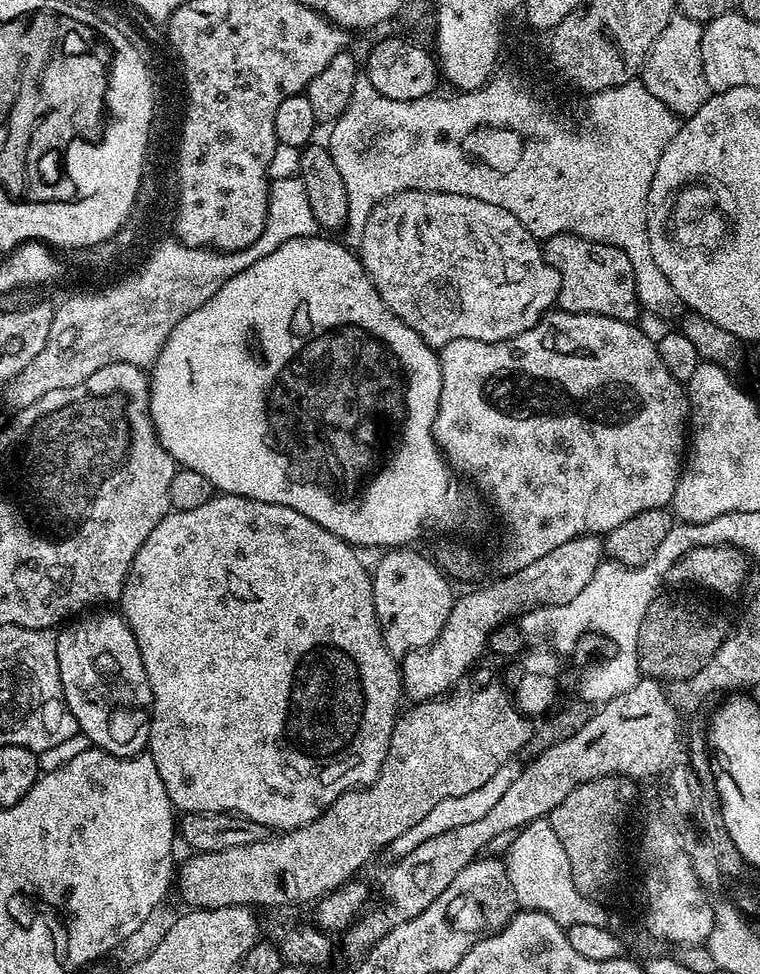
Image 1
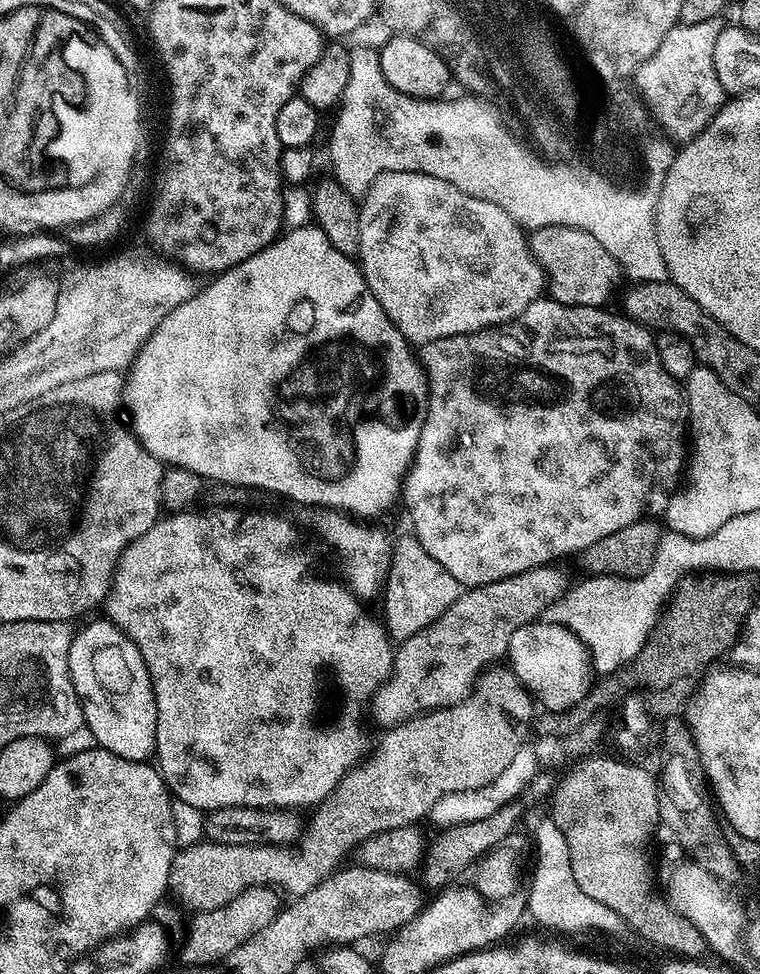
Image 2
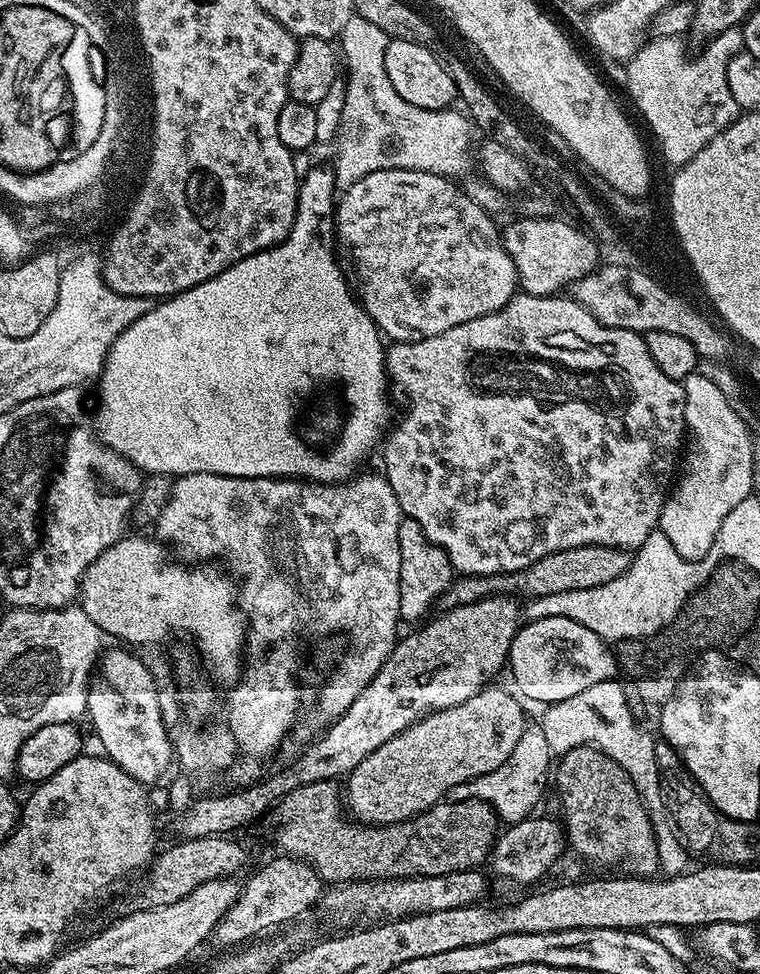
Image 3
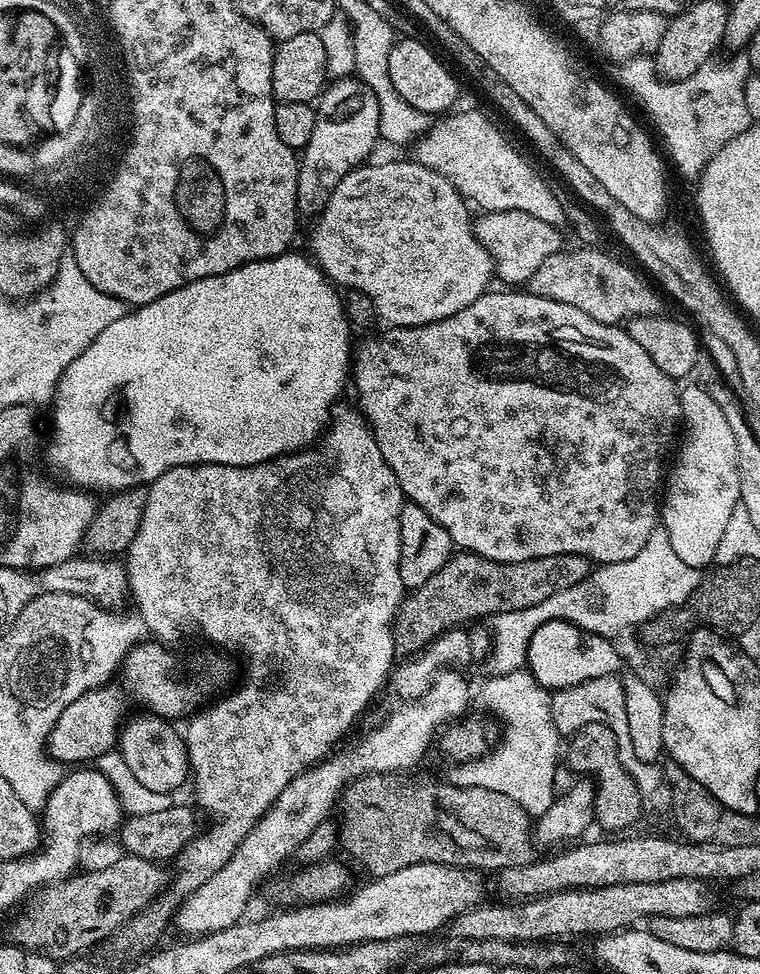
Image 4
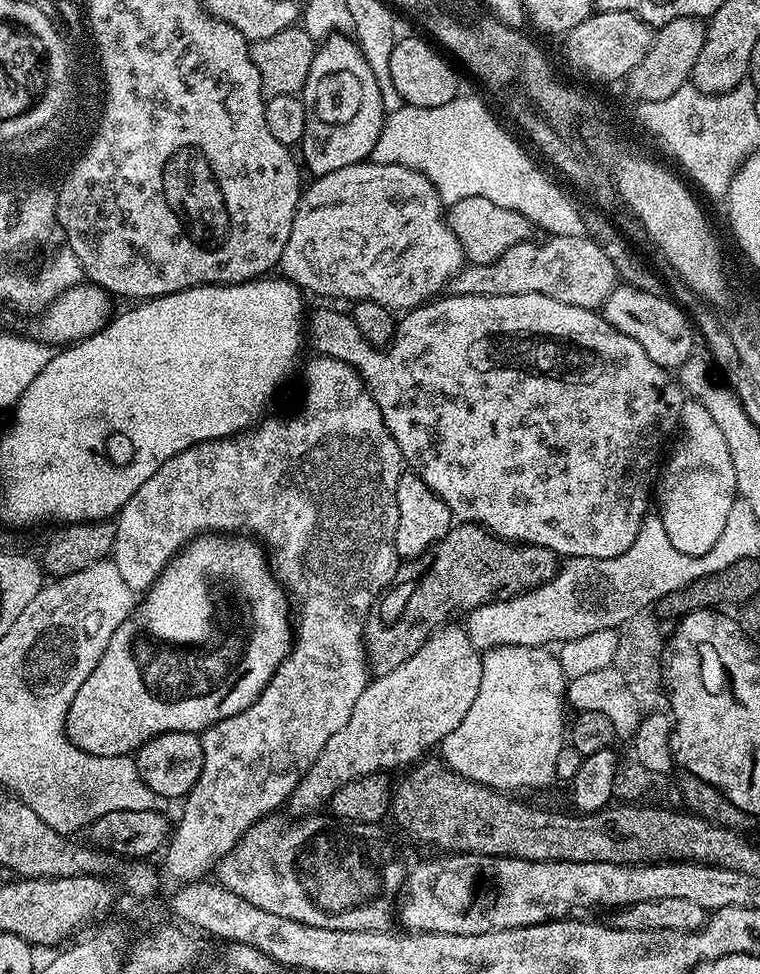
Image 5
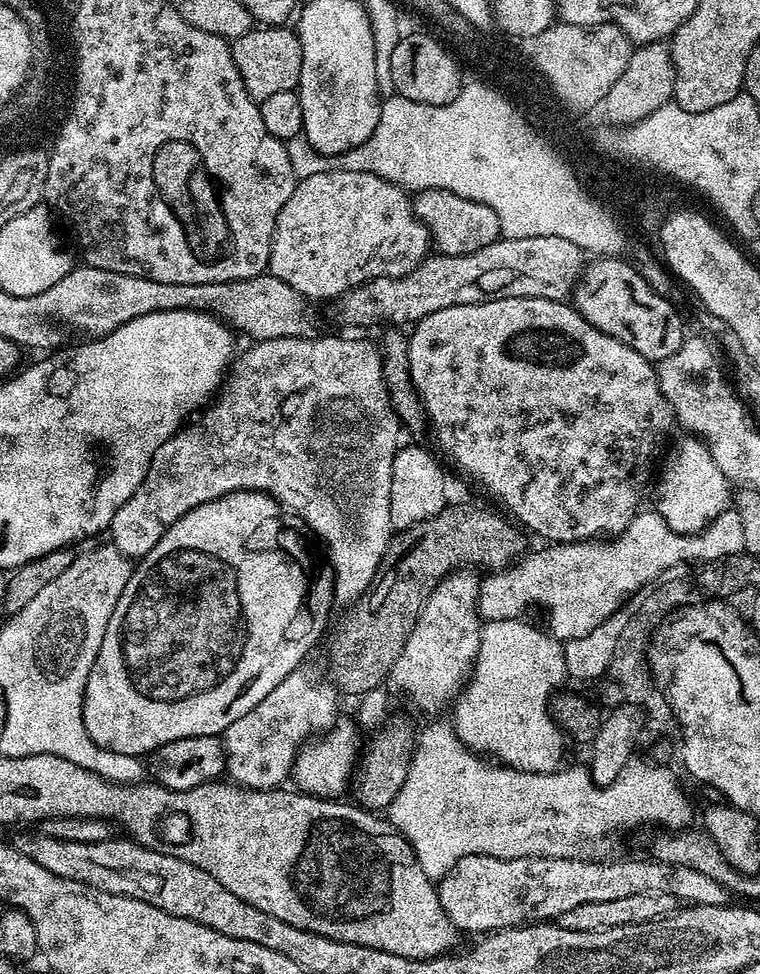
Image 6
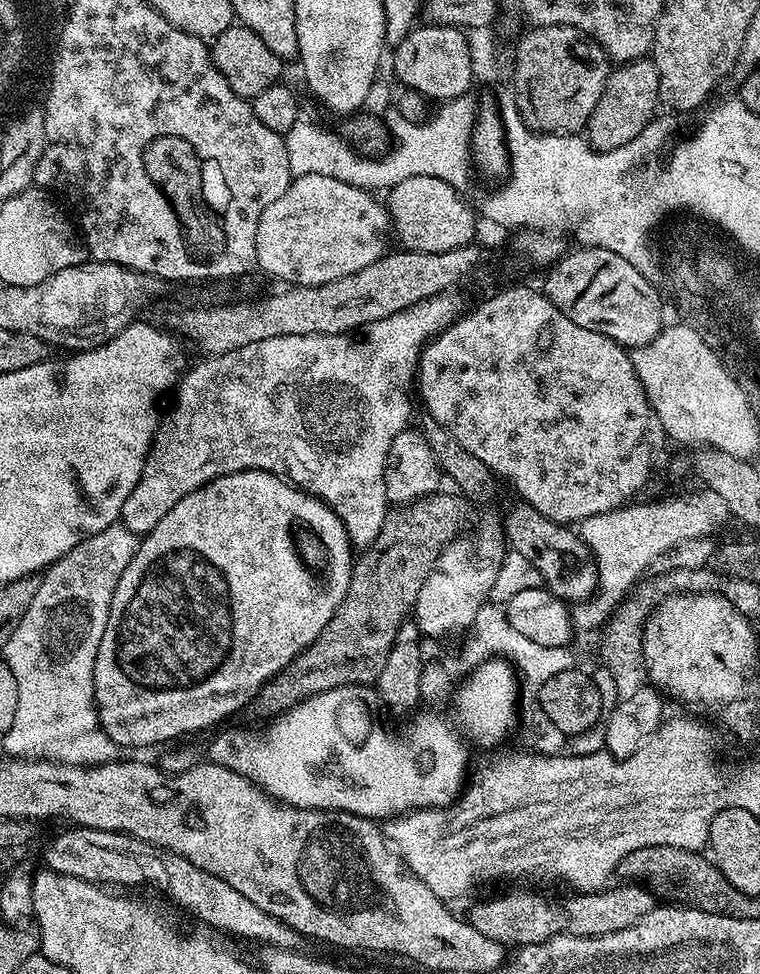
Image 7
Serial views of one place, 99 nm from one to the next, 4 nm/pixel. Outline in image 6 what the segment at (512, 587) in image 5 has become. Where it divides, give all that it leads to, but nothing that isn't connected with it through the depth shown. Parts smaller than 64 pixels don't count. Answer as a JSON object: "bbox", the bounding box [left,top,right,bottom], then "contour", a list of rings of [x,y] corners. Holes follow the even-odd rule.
{"bbox":[327,504,525,698],"contour":[[[455,504],[441,510],[433,520],[393,535],[386,567],[372,587],[355,601],[353,612],[341,622],[328,652],[327,671],[331,683],[345,697],[360,698],[366,692],[379,689],[389,679],[419,612],[440,580],[465,566],[483,570],[507,568],[525,555],[525,533],[511,519],[476,504]]]}

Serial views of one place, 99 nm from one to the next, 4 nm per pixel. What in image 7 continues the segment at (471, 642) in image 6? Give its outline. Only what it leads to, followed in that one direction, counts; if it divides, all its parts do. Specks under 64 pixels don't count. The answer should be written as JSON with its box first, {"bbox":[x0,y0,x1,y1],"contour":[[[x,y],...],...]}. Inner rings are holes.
{"bbox":[412,521,508,637],"contour":[[[497,521],[496,523],[486,522],[478,527],[472,535],[466,536],[459,536],[448,542],[447,546],[440,552],[429,577],[426,578],[426,582],[423,583],[422,590],[419,591],[412,616],[420,629],[421,635],[425,637],[446,636],[458,631],[458,633],[464,632],[474,620],[479,608],[487,603],[487,600],[491,597],[498,569],[508,551],[504,539],[503,525]]]}

